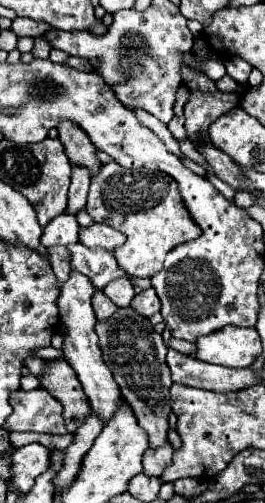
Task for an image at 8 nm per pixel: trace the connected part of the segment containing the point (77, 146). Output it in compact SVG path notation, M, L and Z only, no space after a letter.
M59 123L59 139L65 147L65 153L73 165L85 165L91 169L91 175L95 175L101 167L101 163L95 159L95 147L87 139L87 133L81 127L75 127L75 123Z

